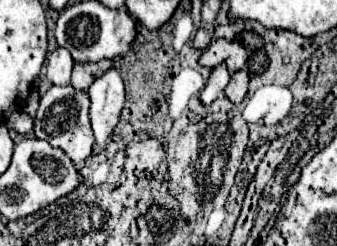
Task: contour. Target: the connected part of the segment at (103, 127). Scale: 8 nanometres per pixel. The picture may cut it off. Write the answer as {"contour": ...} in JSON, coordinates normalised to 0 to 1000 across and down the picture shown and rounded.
{"contour":[[[326,272],[303,313],[291,313],[261,354],[267,394],[267,492],[285,557],[279,622],[303,622],[315,565],[332,549],[368,435],[368,346],[362,313],[338,272]]]}

